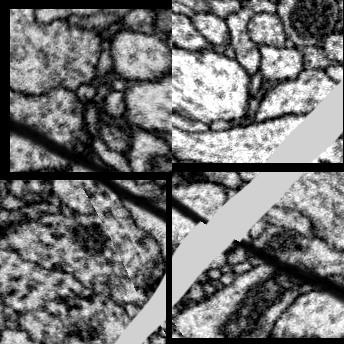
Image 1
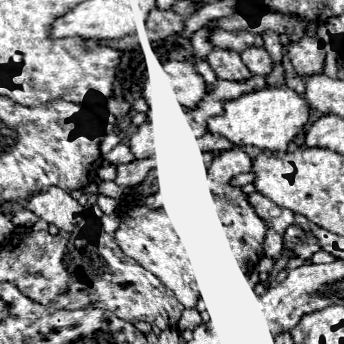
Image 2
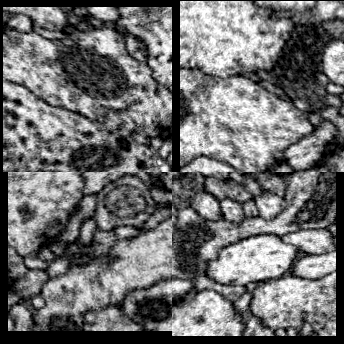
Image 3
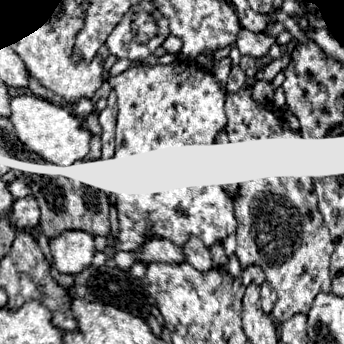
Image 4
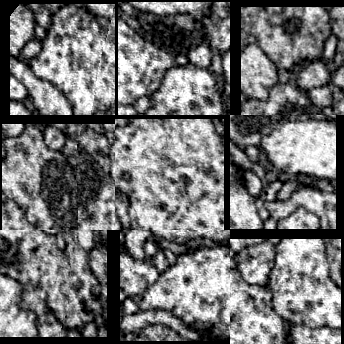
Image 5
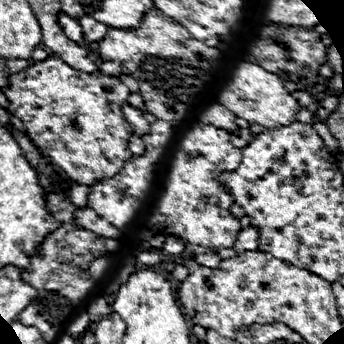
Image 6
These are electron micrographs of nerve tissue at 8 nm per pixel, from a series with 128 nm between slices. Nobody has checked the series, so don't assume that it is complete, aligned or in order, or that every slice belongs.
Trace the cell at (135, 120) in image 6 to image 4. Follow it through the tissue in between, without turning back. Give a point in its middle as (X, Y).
(197, 253)

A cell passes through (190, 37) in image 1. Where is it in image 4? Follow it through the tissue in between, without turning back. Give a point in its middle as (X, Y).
(26, 211)

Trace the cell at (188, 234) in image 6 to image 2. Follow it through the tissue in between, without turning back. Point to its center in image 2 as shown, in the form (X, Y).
(172, 240)

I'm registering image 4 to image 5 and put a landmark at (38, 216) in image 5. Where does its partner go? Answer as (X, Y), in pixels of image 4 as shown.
(312, 229)

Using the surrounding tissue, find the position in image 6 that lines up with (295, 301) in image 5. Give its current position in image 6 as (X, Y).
(302, 274)

